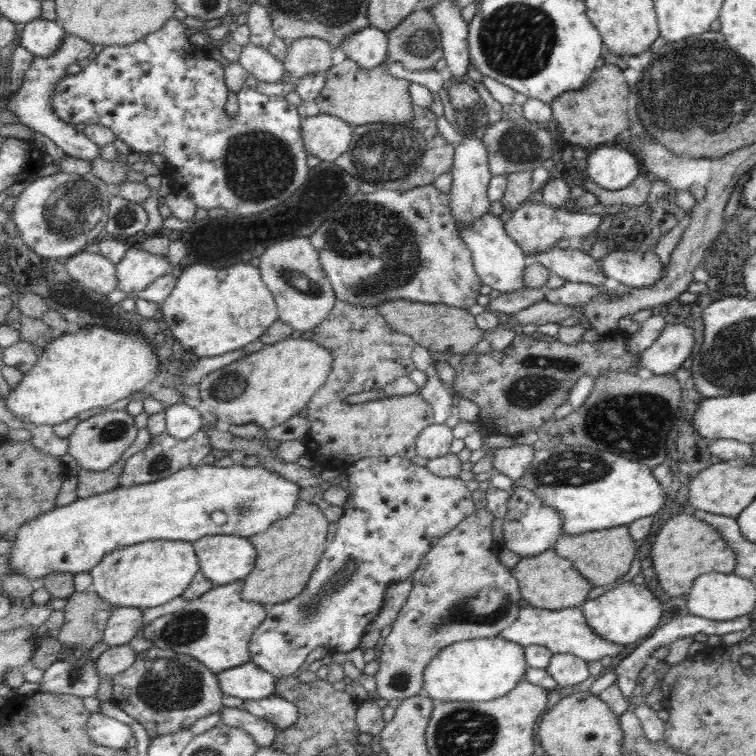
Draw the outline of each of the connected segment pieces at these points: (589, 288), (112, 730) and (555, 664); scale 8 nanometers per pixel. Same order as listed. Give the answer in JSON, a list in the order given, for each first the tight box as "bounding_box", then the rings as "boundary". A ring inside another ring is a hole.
[{"bounding_box":[542,281,604,306],"boundary":[[[566,281],[559,288],[550,289],[546,286],[542,288],[542,294],[546,301],[570,306],[584,305],[592,298],[597,297],[598,293],[604,293],[603,285],[594,286],[570,281]]]},{"bounding_box":[88,712,135,750],"boundary":[[[100,712],[92,714],[88,729],[89,734],[100,746],[127,750],[134,744],[135,737],[132,726]]]},{"bounding_box":[545,654,589,688],"boundary":[[[553,654],[545,670],[558,688],[574,686],[589,678],[588,661],[573,654]]]}]

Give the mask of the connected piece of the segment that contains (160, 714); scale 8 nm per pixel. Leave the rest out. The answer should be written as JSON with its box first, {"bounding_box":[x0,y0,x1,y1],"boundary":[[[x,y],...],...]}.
{"bounding_box":[113,646,226,740],"boundary":[[[153,646],[142,651],[128,671],[113,677],[113,683],[114,704],[141,723],[152,740],[192,728],[201,718],[222,713],[226,709],[220,674],[214,673],[206,663],[194,658],[193,655],[180,654],[177,650],[164,650]]]}

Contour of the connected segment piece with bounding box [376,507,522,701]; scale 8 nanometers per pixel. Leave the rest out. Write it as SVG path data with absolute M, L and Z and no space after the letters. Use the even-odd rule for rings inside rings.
M480 508L476 510L474 514L466 517L456 528L454 528L442 540L429 552L425 558L425 563L421 566L413 576L414 590L411 592L408 602L399 614L398 620L393 624L392 632L385 639L385 645L382 649L382 654L380 657L380 670L376 674L376 679L378 679L378 692L377 697L382 699L391 700L407 700L416 696L419 696L420 692L425 689L426 686L426 670L429 669L429 664L434 660L437 654L440 654L442 650L448 648L450 645L454 645L457 642L462 642L465 640L472 640L475 638L486 638L486 637L496 637L498 633L501 633L502 629L508 628L516 620L518 611L522 608L520 602L522 602L522 595L520 594L520 587L514 575L510 576L508 568L502 566L498 562L498 554L496 550L488 550L488 542L490 542L490 524L492 524L492 513L488 508ZM486 536L488 540L482 542L480 538Z

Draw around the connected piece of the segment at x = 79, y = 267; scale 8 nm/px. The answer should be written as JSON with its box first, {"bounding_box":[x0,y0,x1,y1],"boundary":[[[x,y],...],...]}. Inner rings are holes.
{"bounding_box":[68,250,122,294],"boundary":[[[84,250],[68,260],[68,268],[76,280],[100,294],[114,292],[122,282],[118,275],[118,264],[101,252],[92,254]]]}

